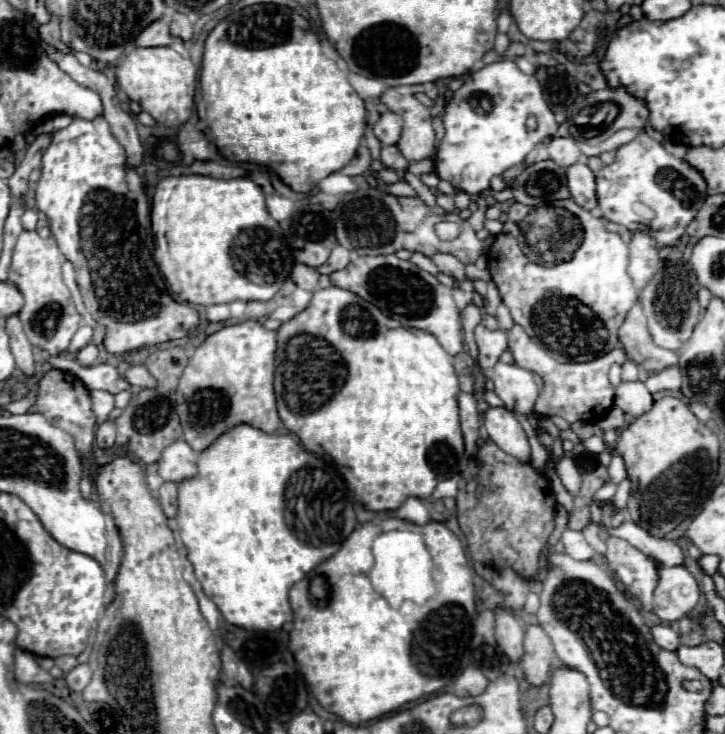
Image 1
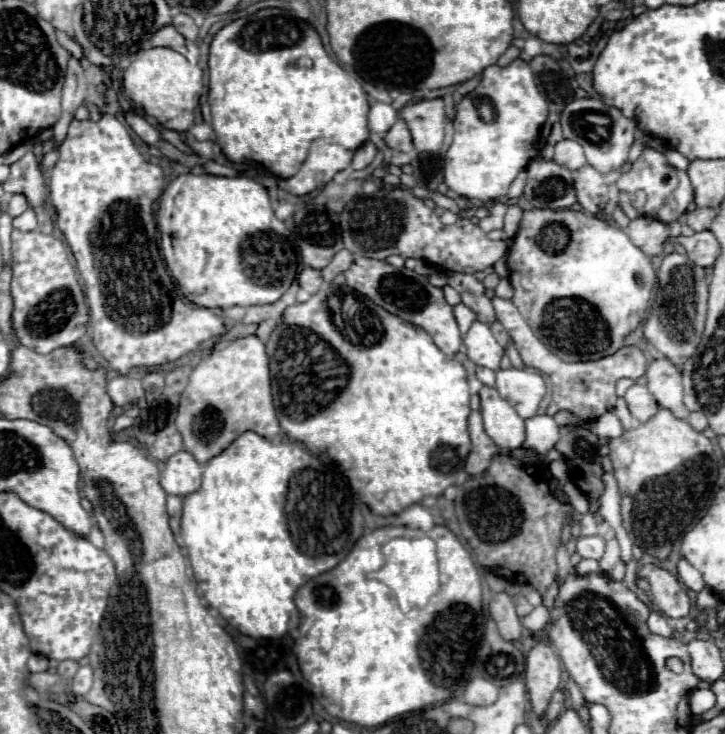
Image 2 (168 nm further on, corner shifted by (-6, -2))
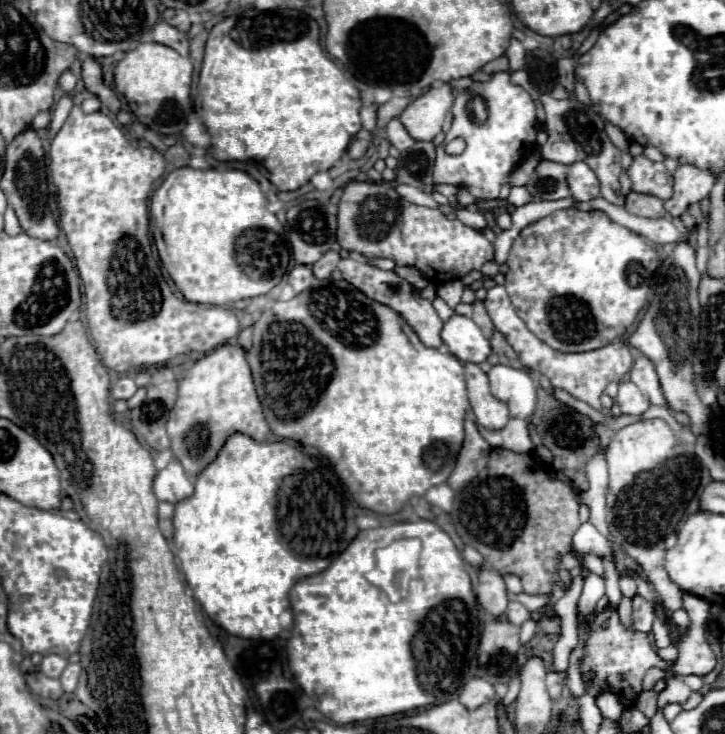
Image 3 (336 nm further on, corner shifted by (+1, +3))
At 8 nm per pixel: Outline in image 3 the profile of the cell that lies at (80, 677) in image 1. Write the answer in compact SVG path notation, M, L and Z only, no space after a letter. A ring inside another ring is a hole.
M69 664L63 674L61 674L61 684L63 684L63 690L65 692L73 692L77 688L77 682L79 682L79 674L81 674L81 664Z

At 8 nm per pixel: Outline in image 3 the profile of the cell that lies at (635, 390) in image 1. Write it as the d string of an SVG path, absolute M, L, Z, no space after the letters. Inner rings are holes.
M633 382L619 384L617 404L623 414L633 414L633 416L641 416L649 408L649 400L645 398L645 394L641 394L641 390L637 390L637 386L633 386Z

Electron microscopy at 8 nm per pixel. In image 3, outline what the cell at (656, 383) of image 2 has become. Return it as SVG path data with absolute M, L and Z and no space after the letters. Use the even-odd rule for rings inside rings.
M639 356L635 360L633 370L631 370L631 382L635 382L639 386L639 390L649 396L651 404L669 406L669 402L665 402L665 394L661 394L661 382L659 382L657 370L653 370L653 362L649 362L649 358Z

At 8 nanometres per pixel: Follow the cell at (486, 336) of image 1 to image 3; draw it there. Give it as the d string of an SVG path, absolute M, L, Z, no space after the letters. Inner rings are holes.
M455 314L445 322L441 338L447 344L449 352L463 362L481 364L491 354L491 346L483 330L471 318L461 314Z

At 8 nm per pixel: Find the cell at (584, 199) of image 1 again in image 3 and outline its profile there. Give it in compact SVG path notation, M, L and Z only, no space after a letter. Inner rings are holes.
M575 162L569 166L567 184L569 184L571 196L579 202L589 202L601 194L597 176L593 174L593 170L589 170L585 162Z

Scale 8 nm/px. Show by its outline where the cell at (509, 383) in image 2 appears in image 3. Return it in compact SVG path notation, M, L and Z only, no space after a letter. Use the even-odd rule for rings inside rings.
M497 364L489 370L491 392L509 406L511 416L531 418L537 402L537 382L523 370Z

